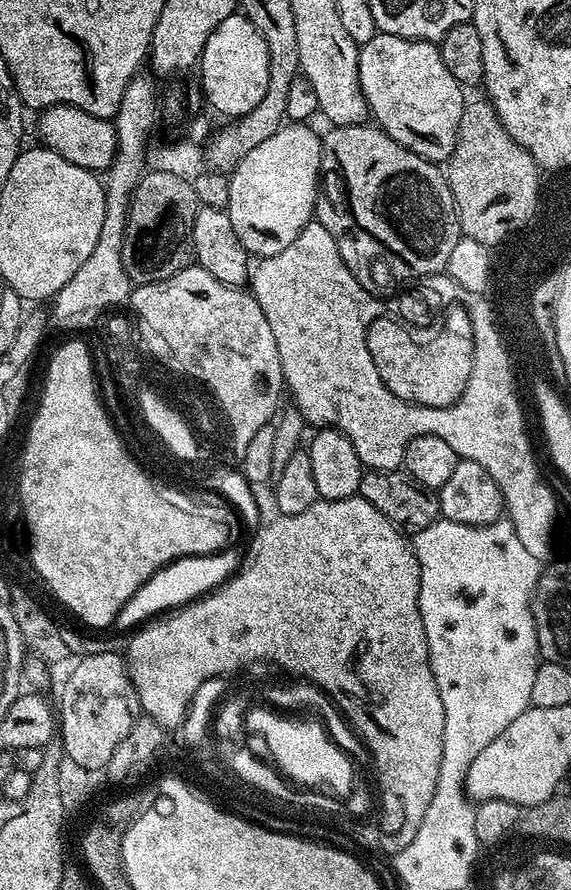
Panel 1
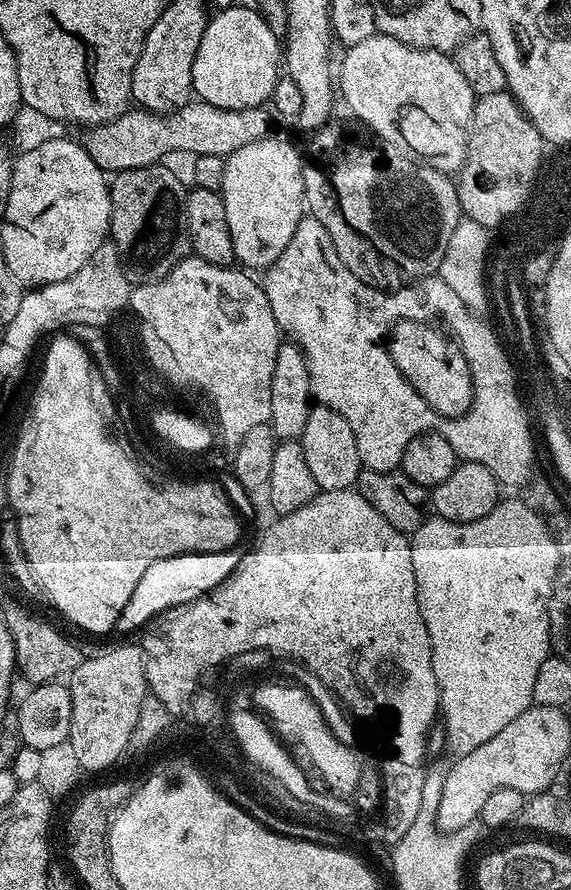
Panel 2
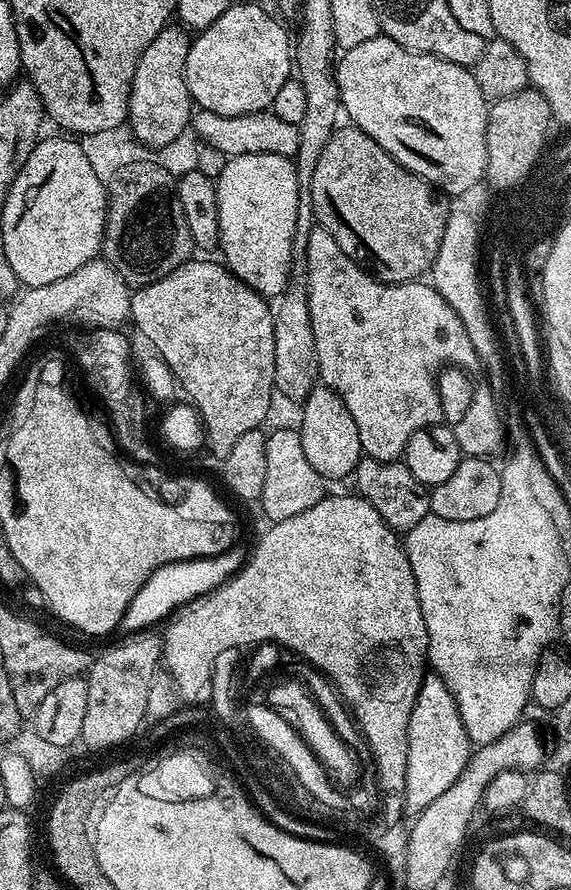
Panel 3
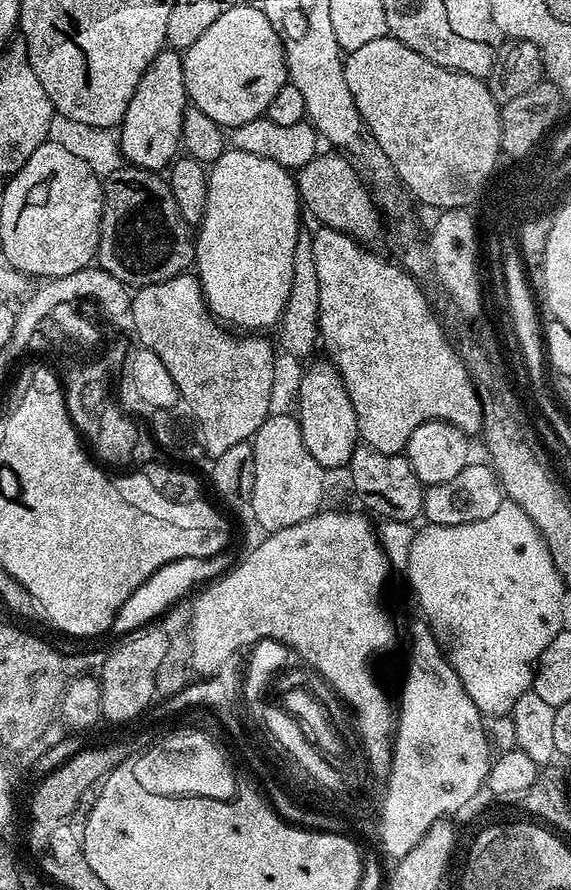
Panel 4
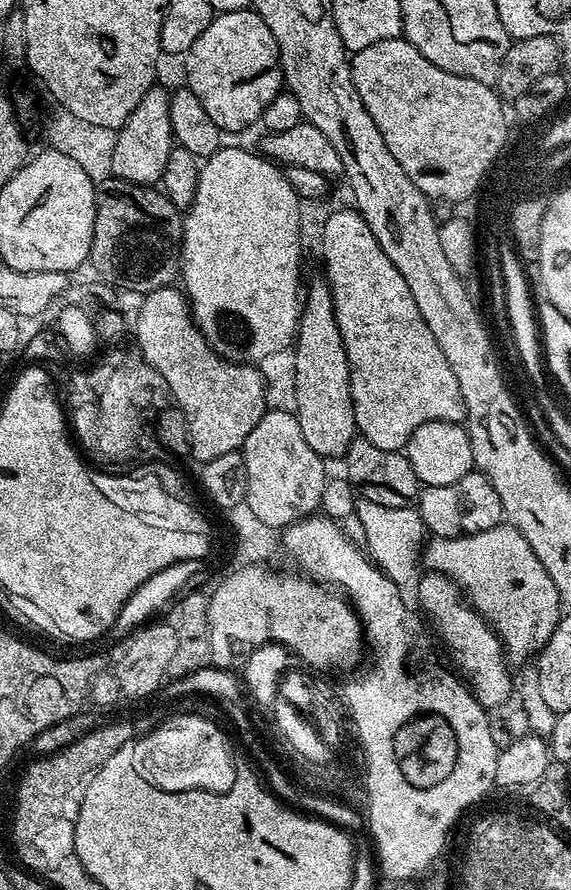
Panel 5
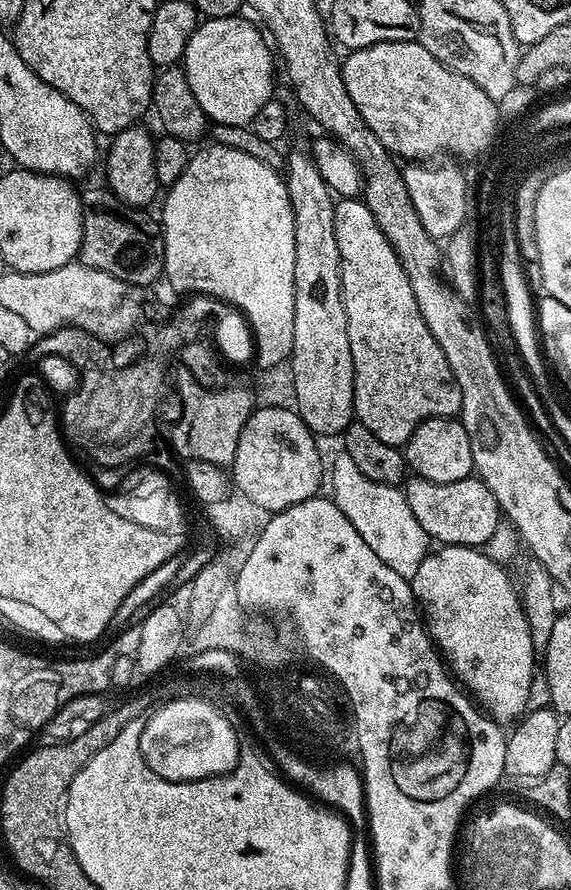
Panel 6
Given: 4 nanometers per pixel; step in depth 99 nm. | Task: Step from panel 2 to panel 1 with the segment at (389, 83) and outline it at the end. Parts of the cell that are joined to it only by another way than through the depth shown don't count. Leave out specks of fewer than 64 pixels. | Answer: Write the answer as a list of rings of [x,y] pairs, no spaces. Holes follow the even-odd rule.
[[[377,31],[376,36],[359,45],[359,49],[358,82],[362,82],[362,94],[368,103],[371,119],[386,135],[394,138],[394,142],[406,146],[406,150],[433,162],[448,161],[458,139],[466,92],[454,74],[446,70],[439,47],[431,40],[407,40]]]

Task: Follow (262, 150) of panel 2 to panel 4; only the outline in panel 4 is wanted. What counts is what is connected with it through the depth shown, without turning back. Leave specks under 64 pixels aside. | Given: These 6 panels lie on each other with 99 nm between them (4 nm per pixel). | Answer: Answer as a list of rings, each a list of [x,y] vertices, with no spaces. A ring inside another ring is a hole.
[[[226,150],[222,158],[211,165],[206,214],[194,236],[194,272],[204,291],[208,311],[217,320],[236,330],[272,330],[277,327],[287,298],[290,297],[295,240],[302,229],[300,212],[300,193],[296,190],[293,173],[278,166],[278,162],[258,158],[258,154]]]

